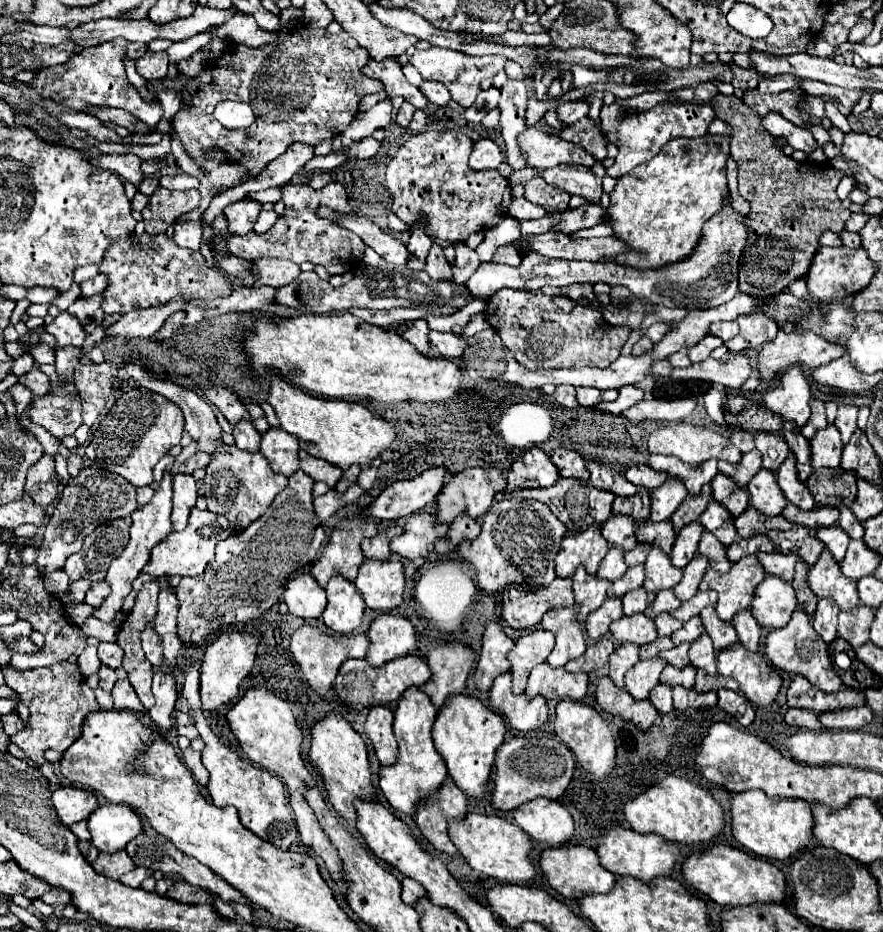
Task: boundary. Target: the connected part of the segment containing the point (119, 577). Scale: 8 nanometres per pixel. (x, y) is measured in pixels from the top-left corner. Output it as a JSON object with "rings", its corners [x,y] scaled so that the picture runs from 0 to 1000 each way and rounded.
{"rings":[[[187,504],[185,515],[180,517],[180,524],[176,524],[176,530],[173,530],[171,539],[164,541],[164,543],[157,543],[148,552],[151,562],[148,562],[146,584],[139,590],[139,594],[133,601],[126,603],[126,607],[121,612],[121,624],[126,627],[126,637],[112,650],[112,655],[108,657],[108,663],[117,665],[117,667],[128,667],[130,659],[137,655],[139,642],[148,635],[148,624],[160,616],[162,607],[169,603],[169,592],[173,590],[173,586],[178,586],[182,579],[187,579],[187,575],[191,575],[196,571],[194,558],[191,558],[191,554],[194,554],[194,539],[196,539],[196,524],[194,521],[196,521],[196,506],[194,504]]]}

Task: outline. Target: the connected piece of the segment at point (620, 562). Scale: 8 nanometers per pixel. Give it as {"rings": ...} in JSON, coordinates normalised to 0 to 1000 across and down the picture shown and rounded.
{"rings":[[[690,588],[687,597],[683,599],[683,603],[678,605],[676,618],[685,620],[685,622],[699,622],[710,614],[710,605],[708,605],[708,592],[703,592],[701,588]]]}

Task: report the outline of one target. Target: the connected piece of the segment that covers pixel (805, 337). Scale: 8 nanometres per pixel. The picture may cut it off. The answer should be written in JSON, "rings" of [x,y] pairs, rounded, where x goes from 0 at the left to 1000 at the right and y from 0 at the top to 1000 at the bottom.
{"rings":[[[905,352],[898,356],[882,354],[882,358],[871,369],[864,369],[864,373],[860,378],[857,395],[862,397],[860,403],[862,403],[864,414],[873,414],[873,408],[878,406],[878,401],[884,401],[900,391],[907,391],[907,393],[921,397],[925,393],[939,391],[941,386],[950,384],[952,380],[957,380],[957,373],[952,373],[952,369],[939,369],[939,365],[930,365],[930,361],[925,361],[923,356],[907,356]]]}

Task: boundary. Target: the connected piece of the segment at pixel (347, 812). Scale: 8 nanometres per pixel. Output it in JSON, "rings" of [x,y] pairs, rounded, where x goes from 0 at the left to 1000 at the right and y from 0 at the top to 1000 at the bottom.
{"rings":[[[382,764],[368,766],[364,773],[352,777],[352,800],[350,800],[350,818],[366,833],[370,845],[373,863],[398,884],[402,886],[402,856],[425,856],[425,848],[420,843],[420,826],[416,818],[416,800],[411,792],[400,783],[400,779]]]}

